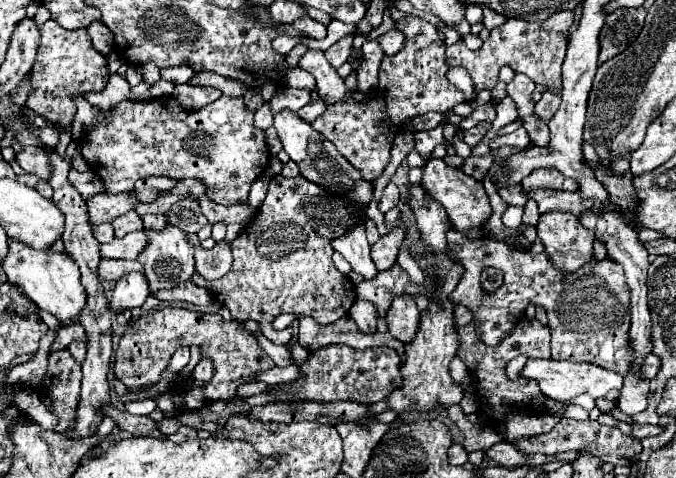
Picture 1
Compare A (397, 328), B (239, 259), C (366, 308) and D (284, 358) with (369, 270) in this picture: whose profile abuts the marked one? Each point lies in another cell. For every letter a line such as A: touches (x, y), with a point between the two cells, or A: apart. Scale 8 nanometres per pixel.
A: apart
B: touches (344, 235)
C: apart
D: apart

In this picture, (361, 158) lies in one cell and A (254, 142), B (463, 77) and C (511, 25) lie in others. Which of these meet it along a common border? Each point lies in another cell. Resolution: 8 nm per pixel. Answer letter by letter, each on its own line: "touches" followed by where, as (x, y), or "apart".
A: apart
B: touches (454, 85)
C: touches (446, 56)

